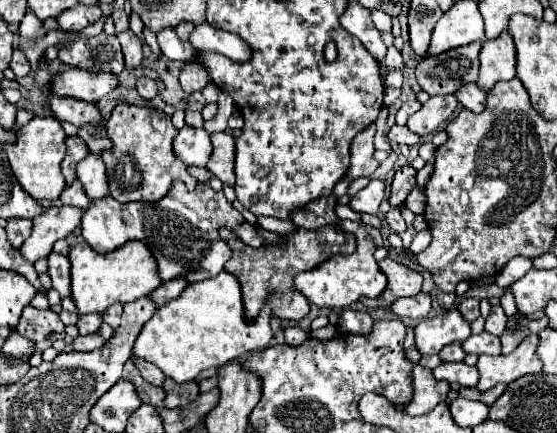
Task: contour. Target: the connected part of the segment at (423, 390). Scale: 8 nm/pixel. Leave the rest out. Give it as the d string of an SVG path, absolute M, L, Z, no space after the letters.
M413 366L413 400L405 406L405 412L417 416L431 412L433 406L443 402L449 394L449 382L437 382L431 370L423 366Z

